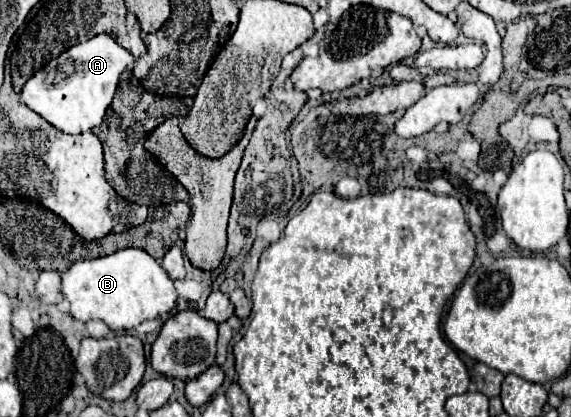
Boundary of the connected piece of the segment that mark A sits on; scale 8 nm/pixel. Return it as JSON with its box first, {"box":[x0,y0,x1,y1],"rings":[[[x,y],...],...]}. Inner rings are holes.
{"box":[21,34,133,134],"rings":[[[97,34],[87,42],[65,50],[43,70],[37,70],[21,90],[21,102],[65,134],[79,134],[101,126],[121,72],[133,64],[131,52],[119,46],[109,34]]]}

